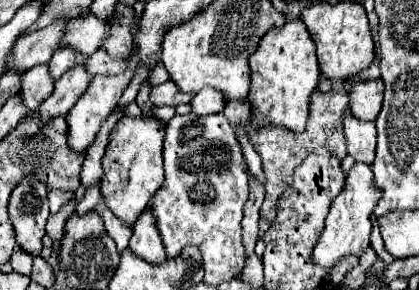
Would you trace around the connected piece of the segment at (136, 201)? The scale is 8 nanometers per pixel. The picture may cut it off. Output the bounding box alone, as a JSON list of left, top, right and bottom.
[102,116,164,224]

